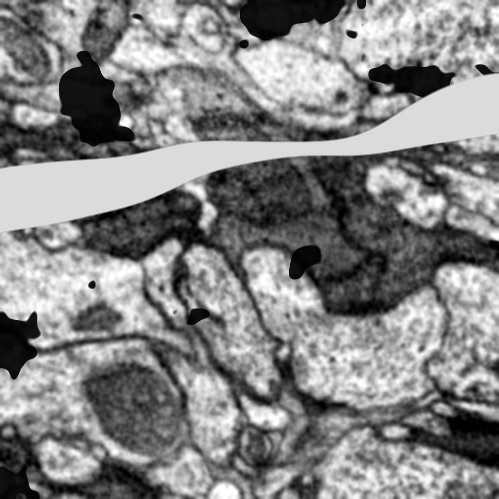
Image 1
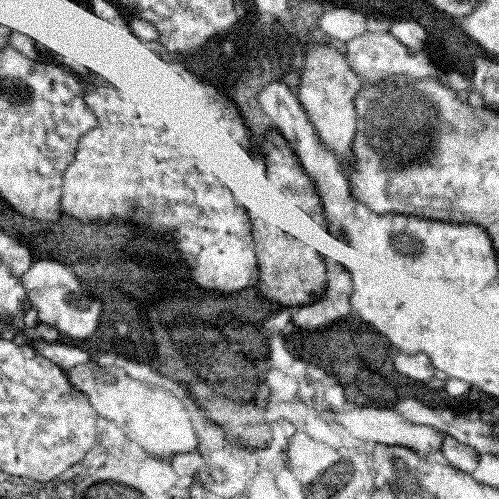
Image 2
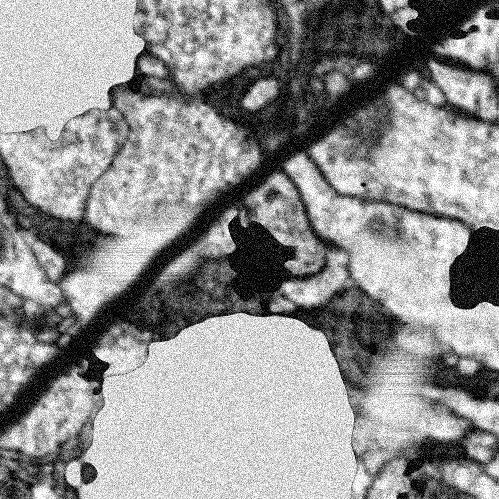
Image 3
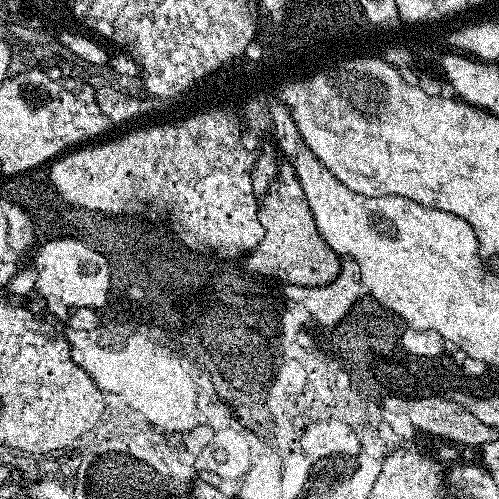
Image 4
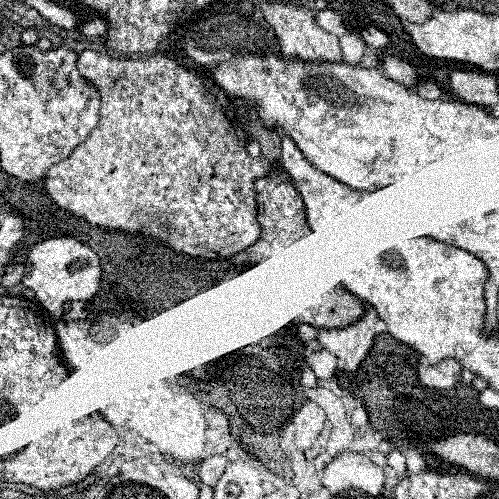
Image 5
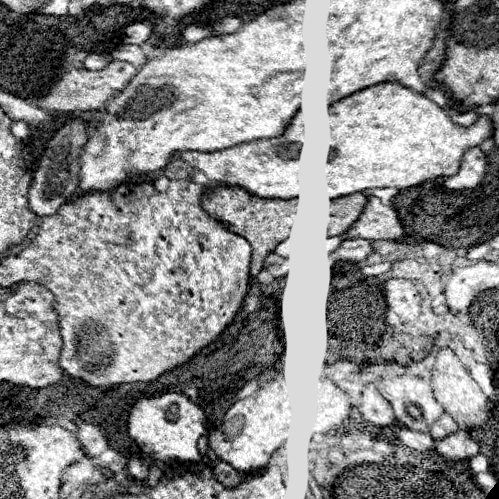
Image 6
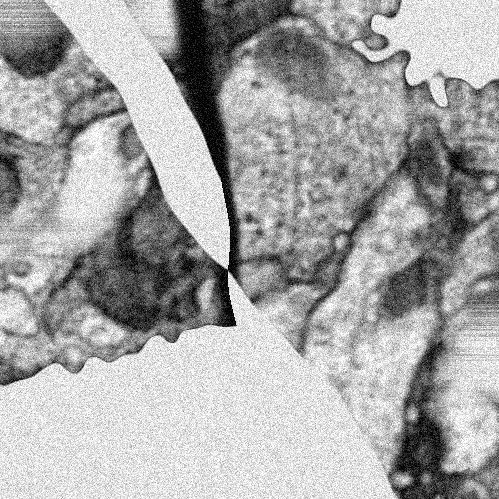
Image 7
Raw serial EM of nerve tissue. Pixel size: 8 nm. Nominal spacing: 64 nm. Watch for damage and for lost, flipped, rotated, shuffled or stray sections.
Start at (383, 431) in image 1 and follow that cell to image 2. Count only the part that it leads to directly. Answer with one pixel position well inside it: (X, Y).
(145, 30)

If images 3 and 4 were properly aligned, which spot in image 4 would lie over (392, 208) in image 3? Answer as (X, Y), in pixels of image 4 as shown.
(399, 205)

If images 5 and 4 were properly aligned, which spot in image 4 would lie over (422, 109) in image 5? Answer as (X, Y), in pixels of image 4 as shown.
(426, 108)

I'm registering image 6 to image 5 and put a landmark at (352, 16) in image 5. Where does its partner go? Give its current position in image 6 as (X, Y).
(112, 39)

